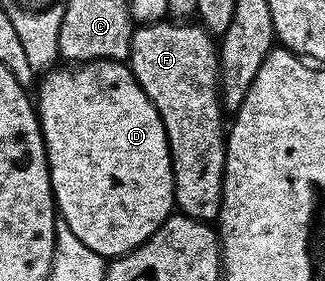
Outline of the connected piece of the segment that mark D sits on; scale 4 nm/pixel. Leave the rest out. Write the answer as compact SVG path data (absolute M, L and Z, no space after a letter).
M99 60L98 62L83 62L74 65L69 70L53 68L44 75L45 79L36 87L35 109L37 117L41 120L41 135L45 141L45 155L49 161L49 179L53 189L53 201L57 204L57 213L60 218L67 220L67 228L87 244L87 248L99 252L107 260L121 257L122 254L130 254L135 247L142 244L153 235L159 227L165 223L170 214L174 213L175 203L173 201L173 161L169 155L169 141L167 132L163 128L163 120L151 104L149 97L143 92L138 84L137 77L129 69L125 62L112 62L111 60Z

